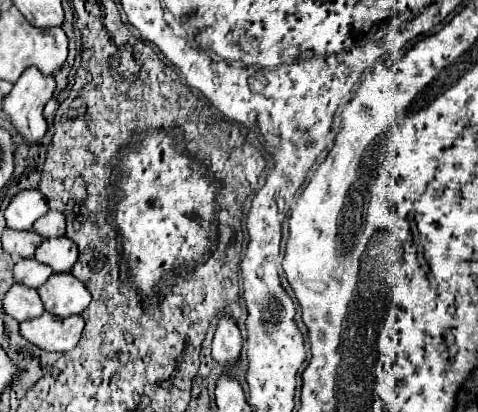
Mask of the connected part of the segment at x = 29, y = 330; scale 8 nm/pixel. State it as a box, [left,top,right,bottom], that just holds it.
[20,313,84,351]

